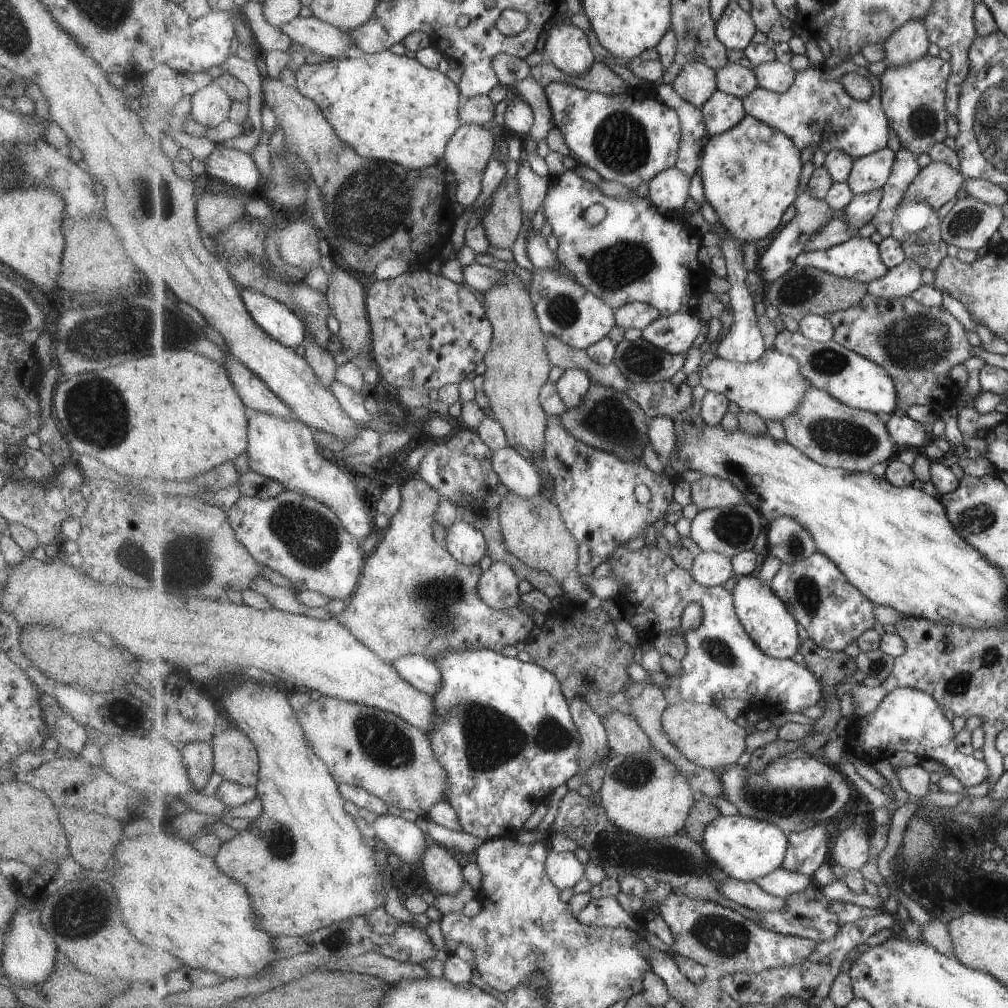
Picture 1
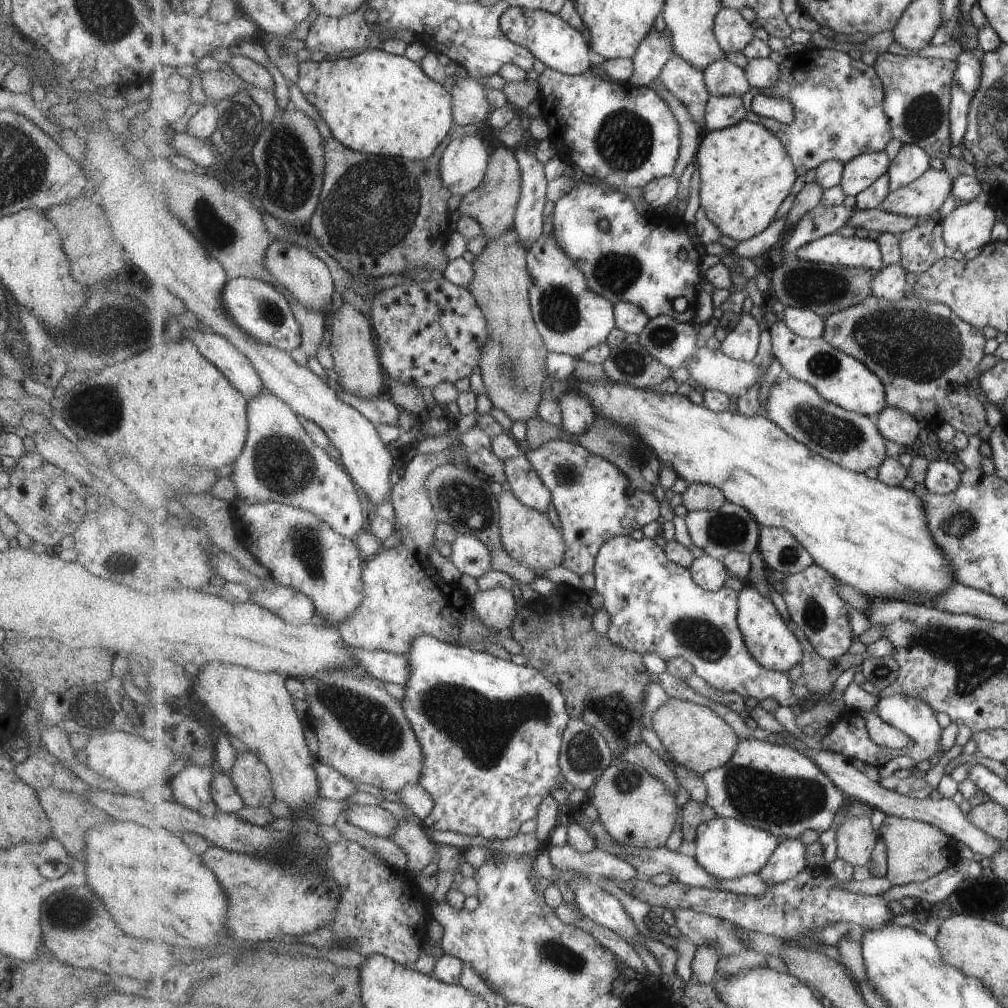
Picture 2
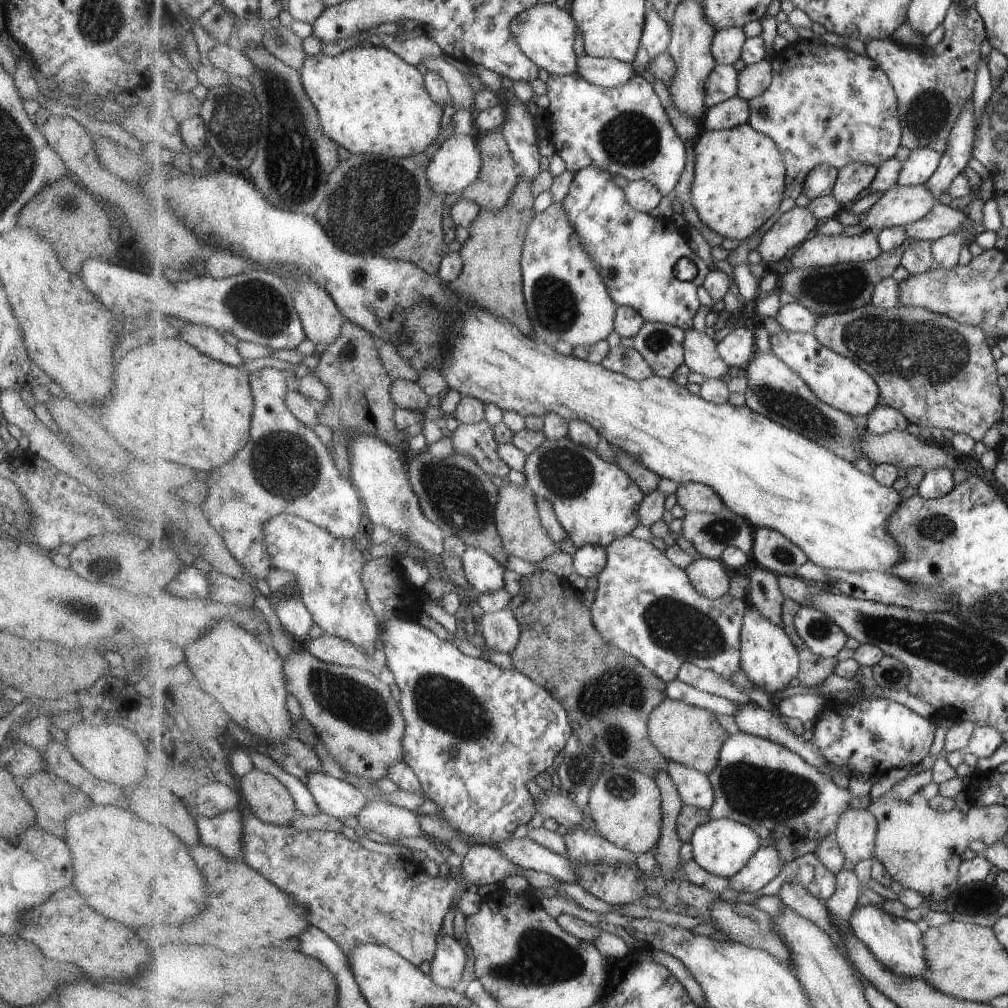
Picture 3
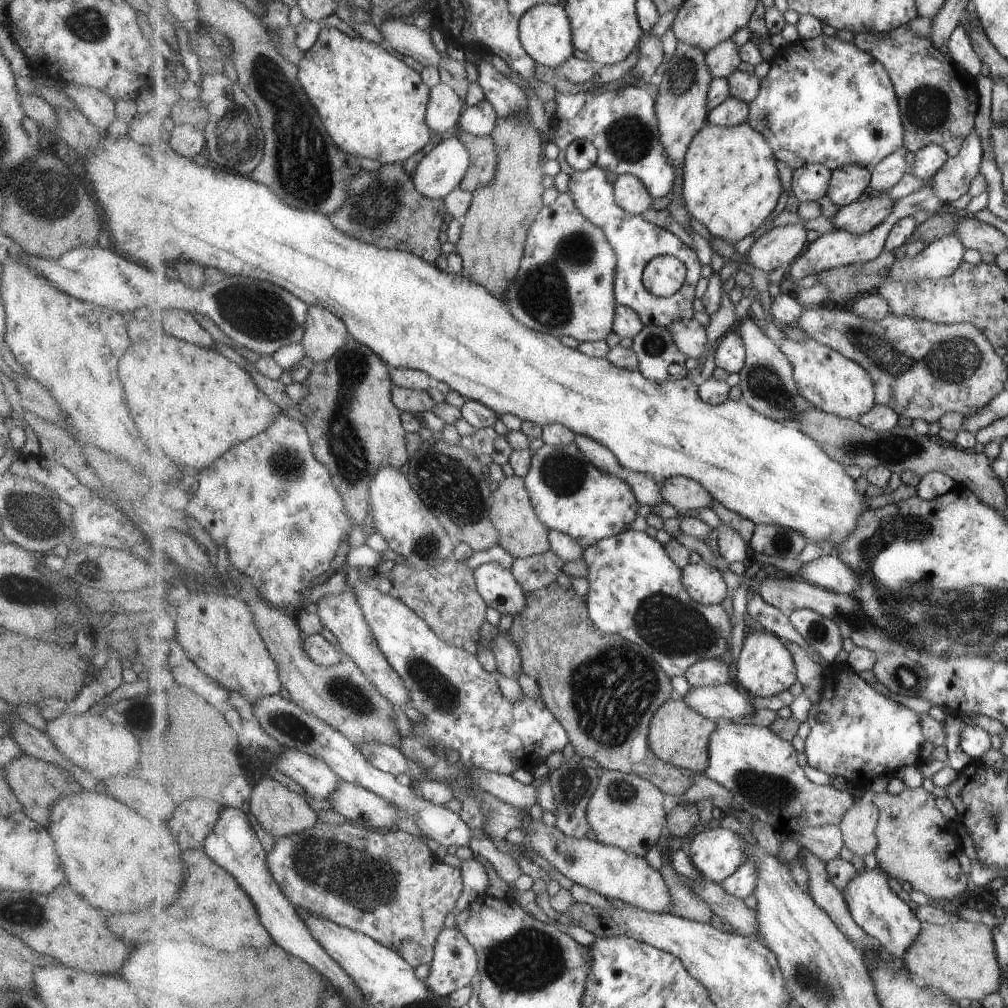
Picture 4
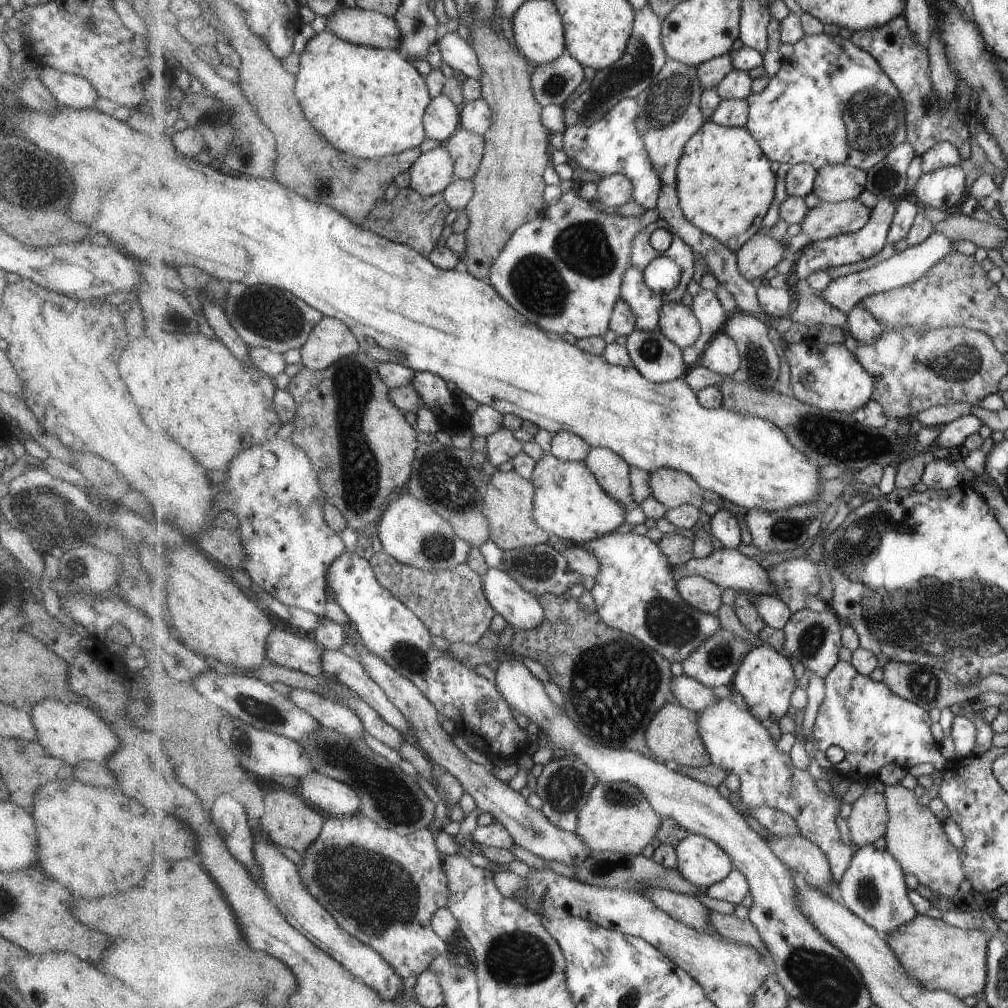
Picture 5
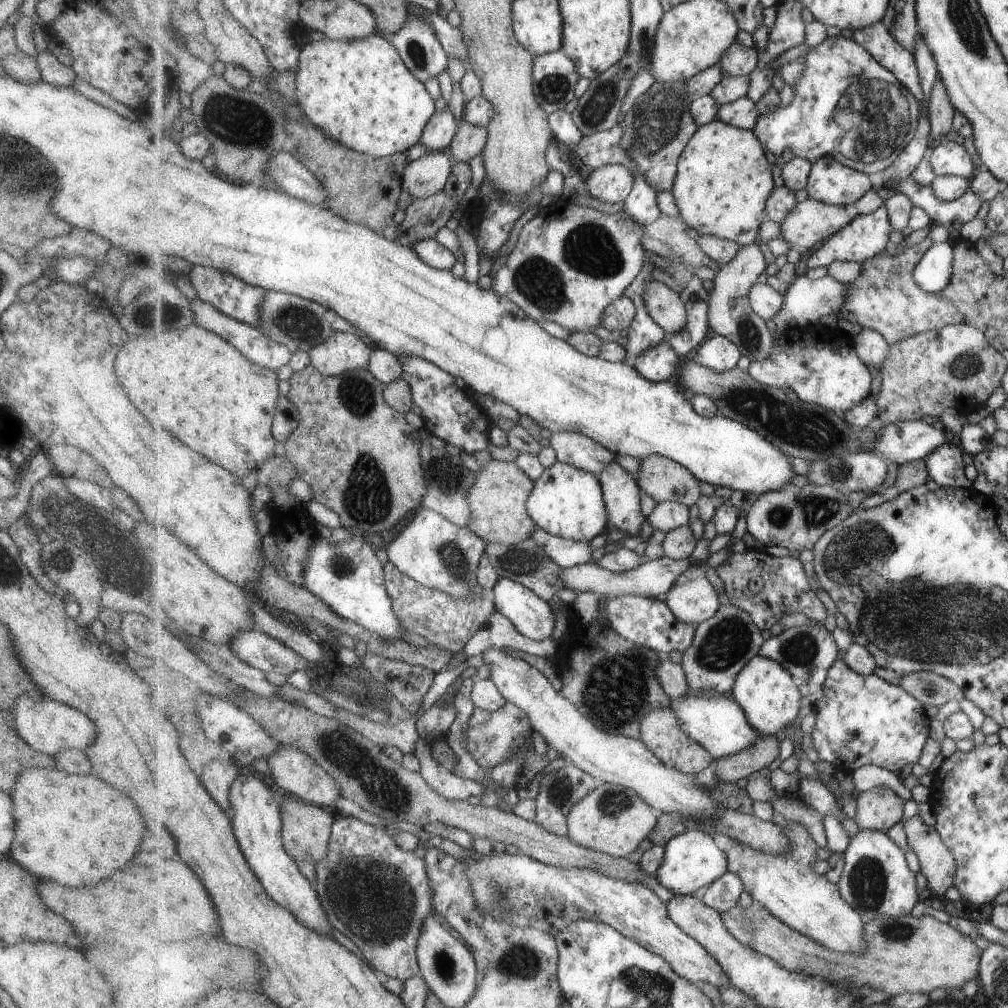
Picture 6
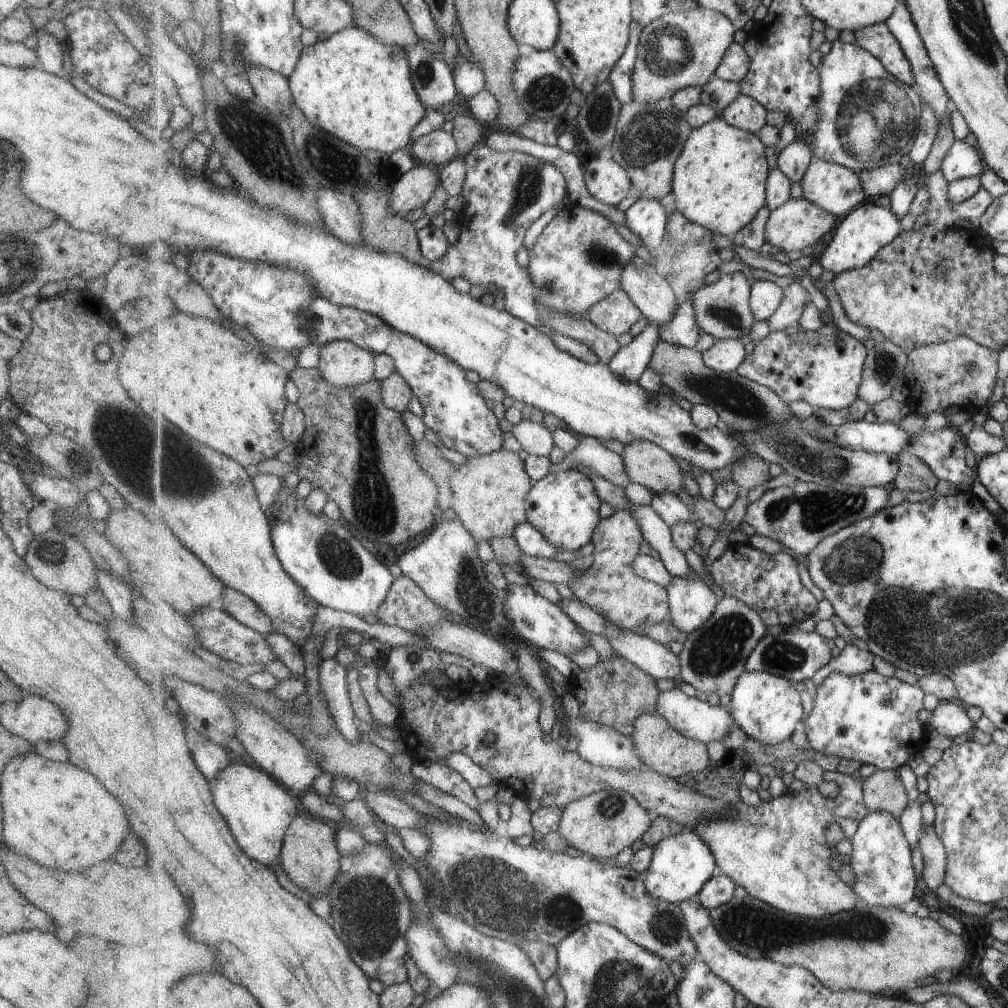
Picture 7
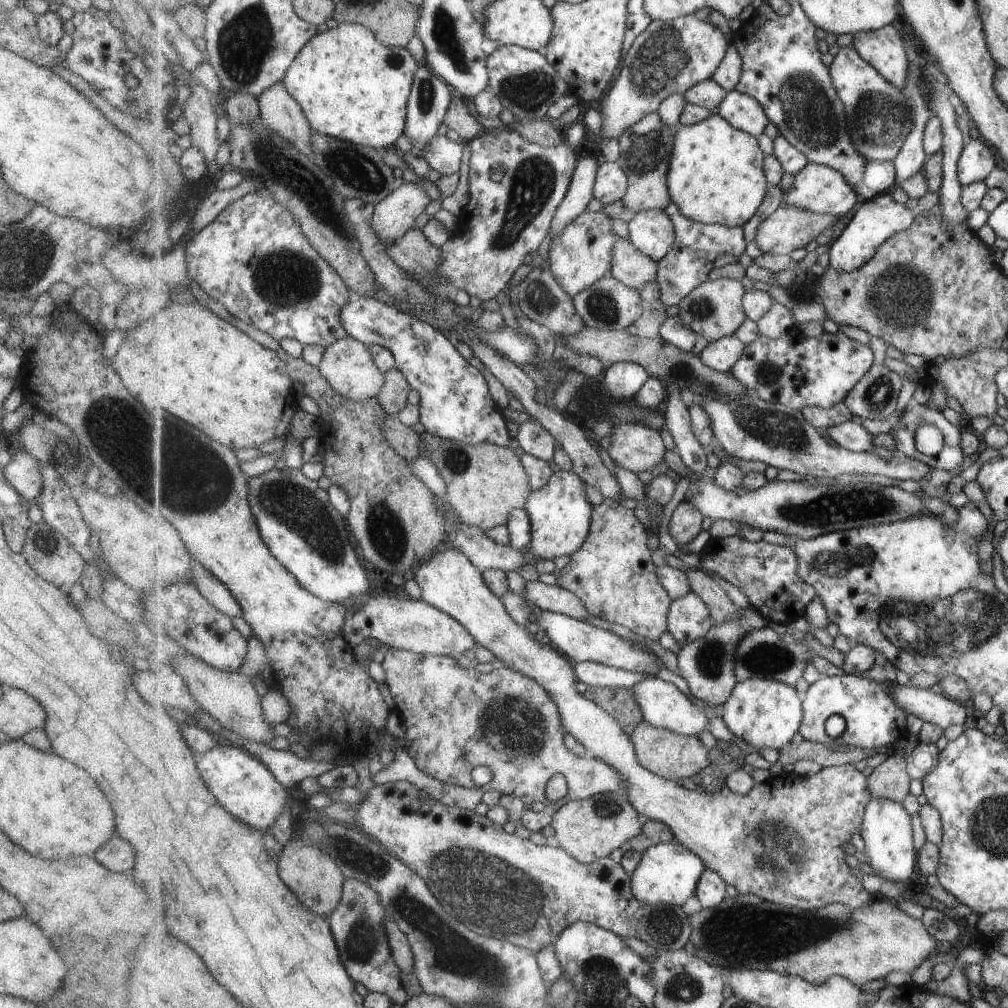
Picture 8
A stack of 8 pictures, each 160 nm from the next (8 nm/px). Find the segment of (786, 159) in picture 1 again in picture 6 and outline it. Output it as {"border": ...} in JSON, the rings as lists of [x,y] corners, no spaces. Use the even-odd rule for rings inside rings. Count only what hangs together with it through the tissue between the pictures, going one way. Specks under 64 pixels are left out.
{"border":[[[717,118],[712,120],[706,125],[700,126],[699,130],[695,133],[692,140],[688,142],[683,153],[681,153],[680,161],[678,162],[678,173],[676,181],[671,192],[675,198],[675,204],[678,207],[679,214],[682,216],[683,221],[691,228],[700,233],[701,235],[713,235],[718,236],[722,239],[729,239],[738,242],[741,247],[748,245],[759,244],[760,240],[757,239],[759,234],[759,228],[761,224],[766,221],[766,202],[768,201],[769,195],[775,189],[775,180],[773,180],[773,170],[771,170],[771,156],[766,150],[764,144],[757,138],[755,130],[742,129],[725,124],[721,119]]]}

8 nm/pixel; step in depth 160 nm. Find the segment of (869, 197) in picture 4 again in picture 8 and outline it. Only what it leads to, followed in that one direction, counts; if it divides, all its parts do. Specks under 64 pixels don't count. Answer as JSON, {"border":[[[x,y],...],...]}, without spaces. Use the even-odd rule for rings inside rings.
{"border":[[[785,203],[759,226],[755,242],[762,252],[789,255],[807,246],[839,219]]]}

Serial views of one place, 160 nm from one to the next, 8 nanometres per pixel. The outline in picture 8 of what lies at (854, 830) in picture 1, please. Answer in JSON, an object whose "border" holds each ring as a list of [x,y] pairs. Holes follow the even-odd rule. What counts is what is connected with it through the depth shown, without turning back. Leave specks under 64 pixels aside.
{"border":[[[891,755],[874,768],[868,776],[868,790],[875,800],[893,800],[904,803],[910,795],[911,776],[907,772],[907,758]]]}

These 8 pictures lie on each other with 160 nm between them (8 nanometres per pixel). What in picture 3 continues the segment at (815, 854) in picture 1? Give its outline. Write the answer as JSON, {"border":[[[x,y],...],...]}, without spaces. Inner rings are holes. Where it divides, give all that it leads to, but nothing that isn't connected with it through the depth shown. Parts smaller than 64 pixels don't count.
{"border":[[[773,846],[761,847],[748,865],[730,878],[730,888],[740,893],[758,893],[778,877],[785,863]]]}

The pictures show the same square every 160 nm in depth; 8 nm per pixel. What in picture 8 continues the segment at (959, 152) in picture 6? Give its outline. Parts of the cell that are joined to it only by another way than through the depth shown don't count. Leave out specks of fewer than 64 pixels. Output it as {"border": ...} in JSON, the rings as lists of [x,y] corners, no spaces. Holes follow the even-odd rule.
{"border":[[[981,139],[970,140],[957,158],[957,180],[960,186],[983,181],[994,167],[995,160],[989,152],[989,146]]]}

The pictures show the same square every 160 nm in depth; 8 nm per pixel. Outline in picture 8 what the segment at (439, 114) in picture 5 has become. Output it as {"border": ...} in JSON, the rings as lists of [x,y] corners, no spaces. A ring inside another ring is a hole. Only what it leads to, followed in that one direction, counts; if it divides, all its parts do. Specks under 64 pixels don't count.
{"border":[[[435,136],[427,148],[423,150],[421,158],[429,162],[431,168],[435,168],[442,175],[451,175],[459,172],[463,162],[464,143],[457,144],[446,136]]]}

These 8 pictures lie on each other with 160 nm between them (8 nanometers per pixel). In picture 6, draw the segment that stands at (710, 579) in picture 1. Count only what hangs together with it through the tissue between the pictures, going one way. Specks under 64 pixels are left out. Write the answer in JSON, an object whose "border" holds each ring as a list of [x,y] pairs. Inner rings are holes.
{"border":[[[701,538],[697,541],[692,554],[692,565],[678,578],[678,581],[664,596],[666,603],[681,622],[698,626],[702,622],[713,618],[722,605],[719,602],[719,594],[717,594],[715,586],[709,582],[709,578],[705,574],[707,558],[709,558],[710,554],[710,544],[711,541],[707,538]]]}

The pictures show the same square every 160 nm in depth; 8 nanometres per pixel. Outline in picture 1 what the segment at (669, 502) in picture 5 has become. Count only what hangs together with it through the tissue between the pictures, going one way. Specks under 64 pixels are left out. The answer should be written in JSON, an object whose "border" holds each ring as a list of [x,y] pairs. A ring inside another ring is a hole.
{"border":[[[705,475],[691,484],[691,502],[702,511],[736,505],[746,502],[746,499],[744,492],[731,481]]]}

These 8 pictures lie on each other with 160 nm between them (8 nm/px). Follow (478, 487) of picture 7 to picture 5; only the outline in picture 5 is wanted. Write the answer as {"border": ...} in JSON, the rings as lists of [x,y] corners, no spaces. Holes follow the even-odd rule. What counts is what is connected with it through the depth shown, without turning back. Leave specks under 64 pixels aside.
{"border":[[[514,468],[510,471],[496,470],[487,479],[484,496],[484,513],[490,524],[490,539],[505,552],[508,550],[549,544],[551,534],[537,521],[534,514],[536,486],[532,480],[522,477]]]}

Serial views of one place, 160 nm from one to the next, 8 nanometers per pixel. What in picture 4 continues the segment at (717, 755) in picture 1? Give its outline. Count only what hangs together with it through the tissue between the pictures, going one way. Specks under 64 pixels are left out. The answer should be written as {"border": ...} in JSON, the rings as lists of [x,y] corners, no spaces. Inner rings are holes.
{"border":[[[669,699],[653,717],[648,740],[653,752],[670,765],[704,773],[710,765],[710,740],[717,721],[703,716],[683,699]]]}

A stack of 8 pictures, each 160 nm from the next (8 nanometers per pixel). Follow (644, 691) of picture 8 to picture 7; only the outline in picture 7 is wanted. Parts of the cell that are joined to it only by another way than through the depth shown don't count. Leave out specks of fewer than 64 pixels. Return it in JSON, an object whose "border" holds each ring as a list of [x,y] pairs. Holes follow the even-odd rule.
{"border":[[[674,687],[673,690],[662,692],[657,713],[661,714],[675,730],[679,730],[684,736],[707,745],[711,742],[724,742],[731,732],[731,727],[738,726],[731,709],[731,706],[713,706],[707,701],[699,700],[699,698],[691,698],[683,690]]]}

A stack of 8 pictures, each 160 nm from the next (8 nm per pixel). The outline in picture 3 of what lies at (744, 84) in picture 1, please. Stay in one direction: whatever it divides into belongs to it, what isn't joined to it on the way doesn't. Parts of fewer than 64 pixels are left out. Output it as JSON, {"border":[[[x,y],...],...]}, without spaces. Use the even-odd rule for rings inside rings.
{"border":[[[717,65],[708,78],[705,102],[707,109],[738,95],[740,72],[734,65]]]}

